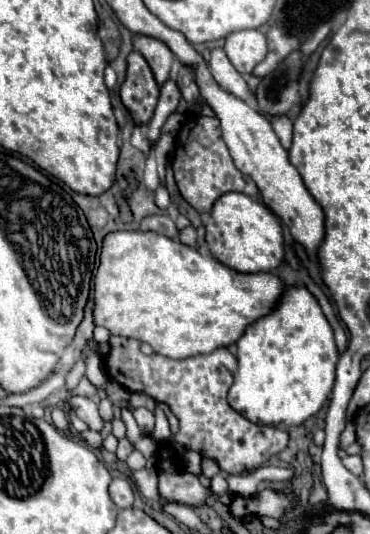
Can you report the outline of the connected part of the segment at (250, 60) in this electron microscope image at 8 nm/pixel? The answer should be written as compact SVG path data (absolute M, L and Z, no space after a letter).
M257 29L235 31L225 41L225 53L239 73L251 73L267 55L267 39Z

